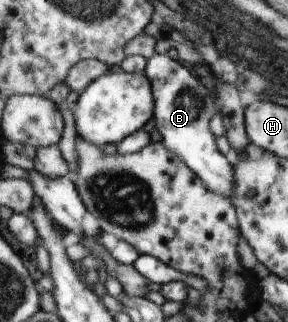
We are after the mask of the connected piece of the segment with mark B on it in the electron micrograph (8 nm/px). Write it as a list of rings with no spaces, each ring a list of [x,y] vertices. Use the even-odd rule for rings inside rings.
[[[167,53],[154,54],[146,60],[145,76],[151,80],[155,96],[155,127],[161,135],[163,147],[183,160],[196,175],[203,180],[208,190],[217,192],[232,200],[235,193],[235,168],[231,157],[225,156],[215,146],[215,136],[209,130],[211,114],[215,112],[215,102],[211,104],[211,92],[201,80],[195,78],[179,60],[169,58]]]

